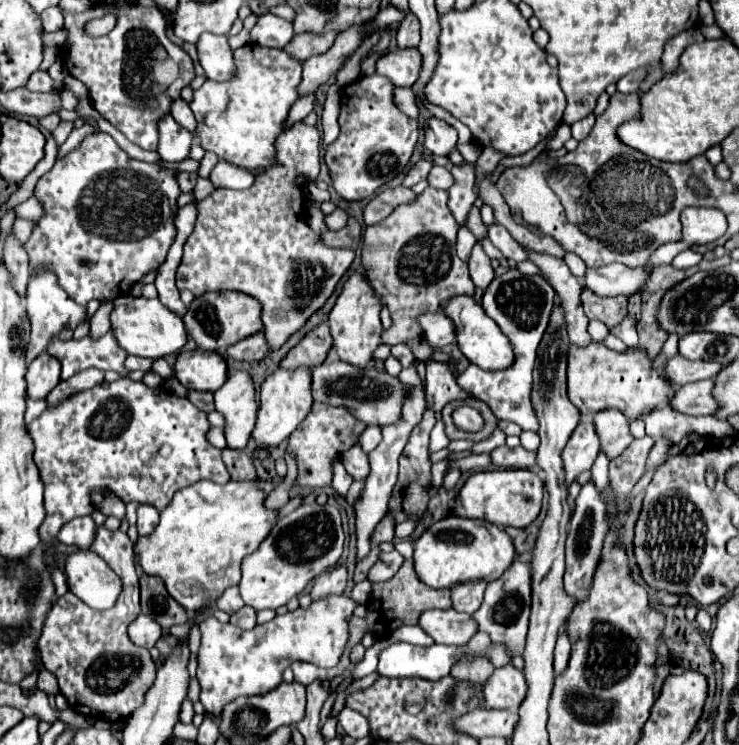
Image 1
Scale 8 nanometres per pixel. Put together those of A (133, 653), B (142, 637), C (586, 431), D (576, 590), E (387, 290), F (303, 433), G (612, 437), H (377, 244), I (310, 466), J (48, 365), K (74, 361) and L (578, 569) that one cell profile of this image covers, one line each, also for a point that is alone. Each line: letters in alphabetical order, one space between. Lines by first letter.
A
B
C
D L
E H
F I
G
J
K

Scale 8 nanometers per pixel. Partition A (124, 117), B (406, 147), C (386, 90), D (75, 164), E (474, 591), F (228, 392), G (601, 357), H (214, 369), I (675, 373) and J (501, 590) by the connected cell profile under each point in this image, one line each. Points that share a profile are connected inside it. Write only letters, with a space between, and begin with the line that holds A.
A
B C
D
E
F
G
H
I
J

